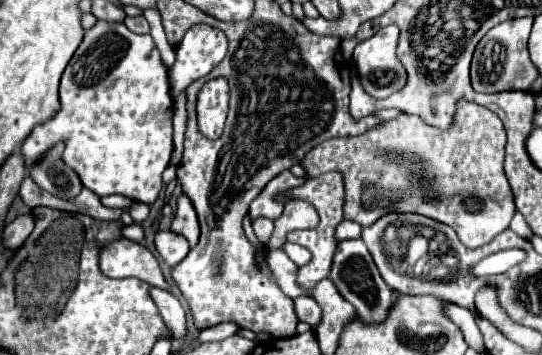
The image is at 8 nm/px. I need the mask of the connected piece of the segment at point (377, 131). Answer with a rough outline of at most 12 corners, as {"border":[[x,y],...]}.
{"border":[[461,101],[439,131],[401,113],[323,141],[345,175],[345,219],[393,211],[475,249],[515,215],[505,129]]}

